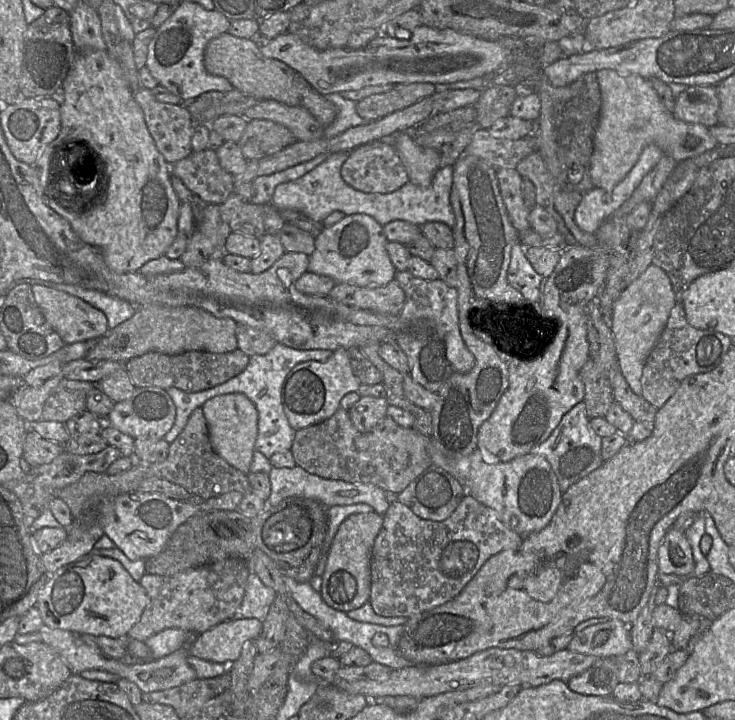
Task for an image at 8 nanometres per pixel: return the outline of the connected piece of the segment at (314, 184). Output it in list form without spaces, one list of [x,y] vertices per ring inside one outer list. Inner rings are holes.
[[[333,153],[325,162],[302,177],[279,184],[274,190],[270,204],[278,211],[285,209],[299,211],[317,223],[322,223],[332,212],[339,211],[344,215],[367,214],[381,226],[395,220],[402,220],[420,227],[427,222],[442,222],[451,229],[454,227],[455,218],[450,204],[452,166],[439,168],[429,187],[422,188],[407,182],[392,193],[368,194],[348,186],[341,177],[341,167],[349,153]]]

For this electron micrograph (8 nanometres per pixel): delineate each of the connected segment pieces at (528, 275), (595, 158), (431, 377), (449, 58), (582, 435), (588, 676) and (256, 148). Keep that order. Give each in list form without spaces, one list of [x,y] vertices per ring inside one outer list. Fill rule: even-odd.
[[[517,241],[512,247],[507,279],[508,283],[518,290],[528,303],[539,302],[541,284],[544,278],[534,270],[526,258],[525,247],[521,245],[520,241]]]
[[[610,69],[598,70],[596,75],[602,106],[590,161],[590,177],[595,187],[612,190],[627,176],[644,148],[651,144],[677,163],[718,146],[709,128],[703,124],[683,122],[669,112],[648,79]]]
[[[409,271],[396,272],[395,280],[405,293],[405,304],[399,314],[401,321],[405,326],[410,326],[411,329],[406,329],[398,335],[396,343],[405,353],[409,363],[409,375],[414,382],[430,392],[437,393],[444,382],[453,373],[467,373],[475,365],[473,354],[467,349],[461,333],[458,319],[457,307],[457,290],[447,286],[442,280],[424,280],[413,276]],[[426,321],[427,328],[424,332],[416,332],[413,327],[418,325],[418,322]]]
[[[424,24],[414,28],[409,39],[379,34],[366,47],[357,50],[317,50],[288,30],[260,46],[260,51],[265,57],[280,60],[290,66],[321,95],[379,84],[450,84],[490,76],[508,63],[507,49],[502,48],[497,40]]]
[[[583,401],[575,404],[563,415],[550,436],[531,449],[531,453],[543,456],[549,462],[562,493],[604,462],[601,457],[602,437],[592,430],[589,419]]]
[[[599,657],[583,673],[570,678],[568,687],[583,695],[610,696],[618,681],[617,658]]]
[[[253,119],[247,122],[236,144],[244,158],[251,161],[279,152],[295,140],[294,135],[286,127],[271,120]]]

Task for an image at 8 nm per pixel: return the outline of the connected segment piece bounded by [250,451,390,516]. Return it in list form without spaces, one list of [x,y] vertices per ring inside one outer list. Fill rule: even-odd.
[[[254,451],[253,453],[250,472],[264,472],[269,476],[271,492],[269,498],[265,501],[267,508],[275,507],[289,497],[301,497],[316,500],[325,507],[364,503],[370,505],[375,513],[383,516],[390,505],[387,499],[388,493],[373,484],[349,483],[341,480],[324,479],[310,474],[298,466],[294,468],[275,468],[272,467],[269,459],[258,451]]]

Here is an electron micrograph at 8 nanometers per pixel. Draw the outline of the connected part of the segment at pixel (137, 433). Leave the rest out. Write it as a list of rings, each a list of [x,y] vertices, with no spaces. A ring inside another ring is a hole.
[[[137,387],[127,399],[114,403],[104,423],[133,439],[162,439],[175,421],[176,409],[169,395],[158,387]]]

